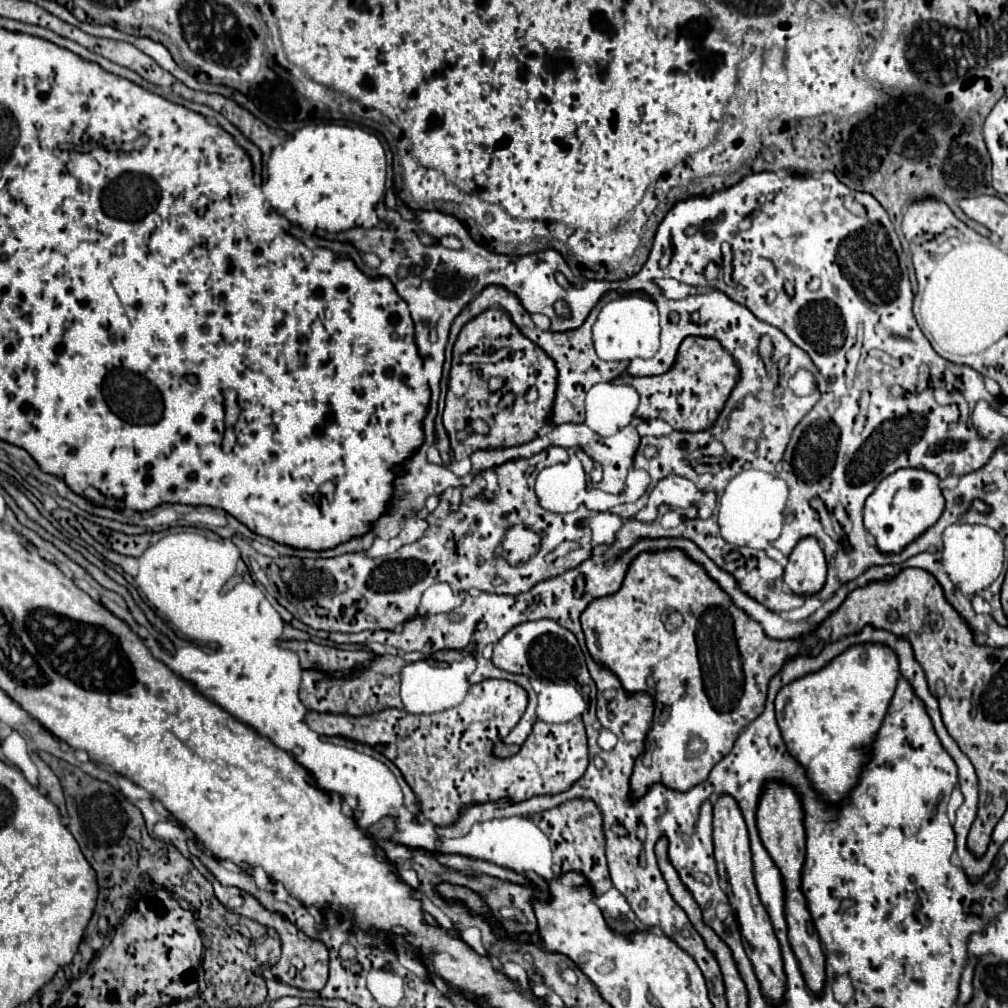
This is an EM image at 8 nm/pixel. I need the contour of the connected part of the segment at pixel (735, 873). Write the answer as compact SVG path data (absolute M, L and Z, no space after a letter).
M721 795L717 803L713 805L713 841L715 841L715 861L719 869L721 881L727 883L727 897L729 905L733 909L733 915L739 923L739 931L745 943L745 953L753 963L755 975L761 983L761 991L765 997L769 997L775 1005L783 1001L785 993L785 973L783 973L783 959L781 959L781 949L779 941L775 937L773 925L769 921L769 915L759 901L757 887L753 881L753 863L751 863L751 849L749 849L749 833L745 819L735 803L733 797Z

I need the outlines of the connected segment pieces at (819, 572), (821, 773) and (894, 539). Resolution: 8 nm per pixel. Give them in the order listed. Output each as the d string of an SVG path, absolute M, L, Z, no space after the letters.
M805 537L789 555L785 567L785 583L797 595L815 595L823 589L827 577L827 563L817 539Z
M867 643L849 647L821 671L799 677L779 691L775 699L775 711L783 741L791 757L795 757L795 761L799 761L799 765L805 769L811 787L819 793L819 799L823 803L839 809L841 801L859 783L861 769L871 759L871 743L875 741L877 731L883 723L883 717L895 693L897 679L899 679L897 655L885 645Z
M899 469L895 473L891 473L889 477L885 477L877 489L869 495L869 499L865 501L865 513L863 513L863 523L865 529L875 537L877 541L877 549L881 553L901 553L911 541L915 541L919 535L923 535L931 525L937 523L937 519L941 517L945 507L945 499L941 495L941 487L939 487L939 477L925 471L925 469Z

